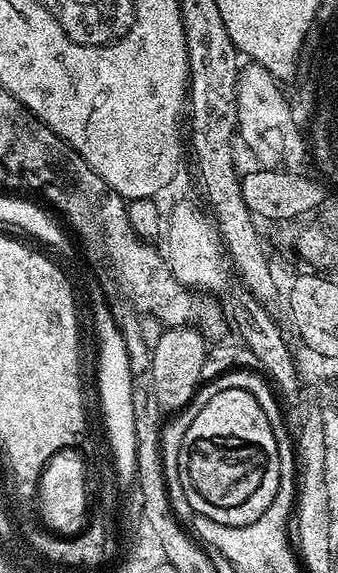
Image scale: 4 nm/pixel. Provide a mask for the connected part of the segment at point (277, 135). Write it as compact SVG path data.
M246 63L238 74L238 126L236 135L257 155L262 168L297 170L307 160L307 136L293 117L282 85L262 64Z

